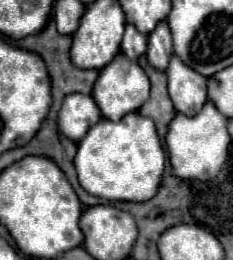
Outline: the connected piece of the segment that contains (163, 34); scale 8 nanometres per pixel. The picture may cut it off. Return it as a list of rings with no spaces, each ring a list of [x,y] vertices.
[[[160,22],[154,32],[148,36],[148,62],[156,70],[164,70],[168,66],[168,60],[172,56],[172,38],[170,38],[170,28],[166,22]]]

